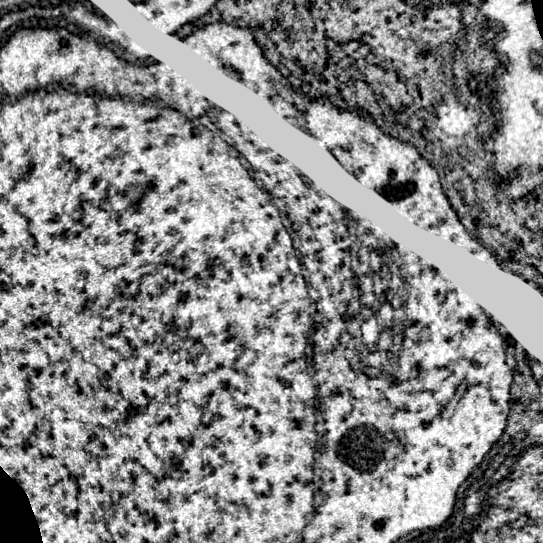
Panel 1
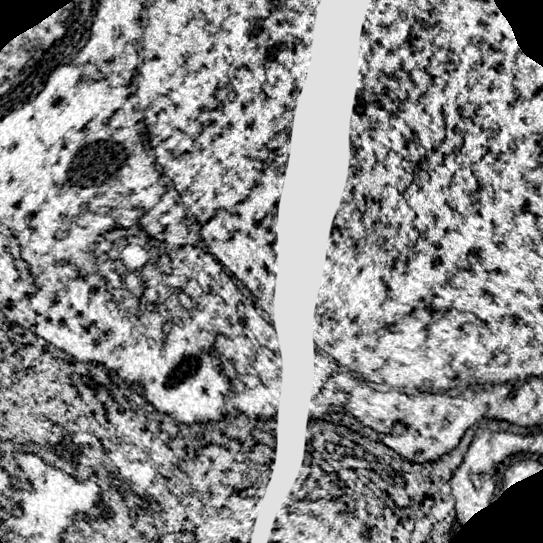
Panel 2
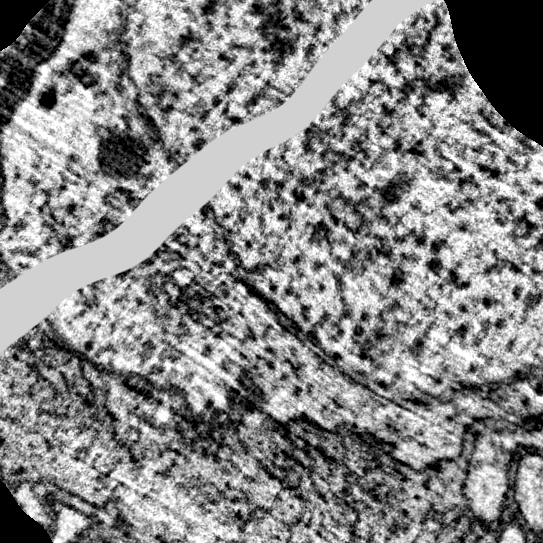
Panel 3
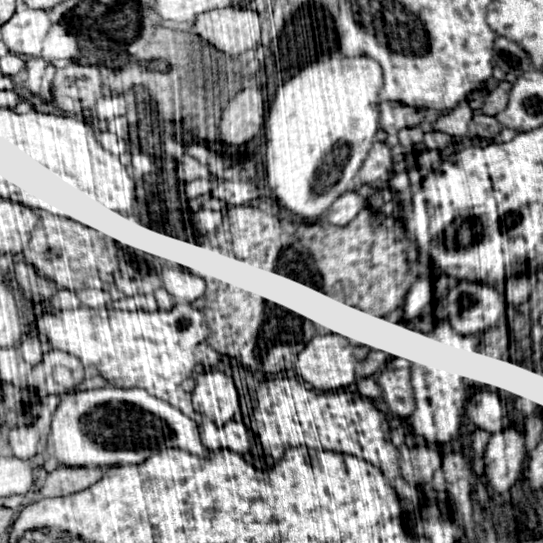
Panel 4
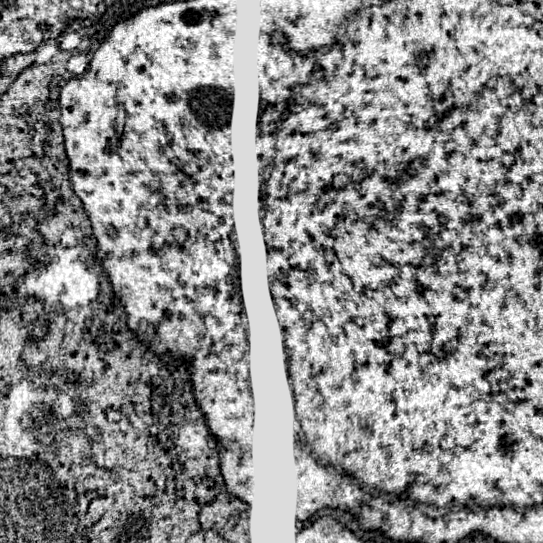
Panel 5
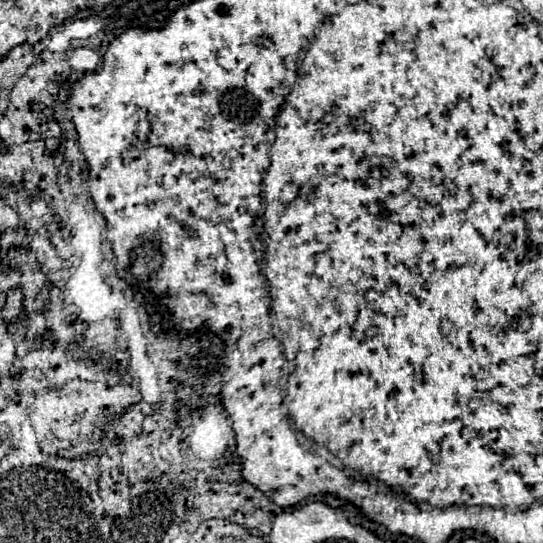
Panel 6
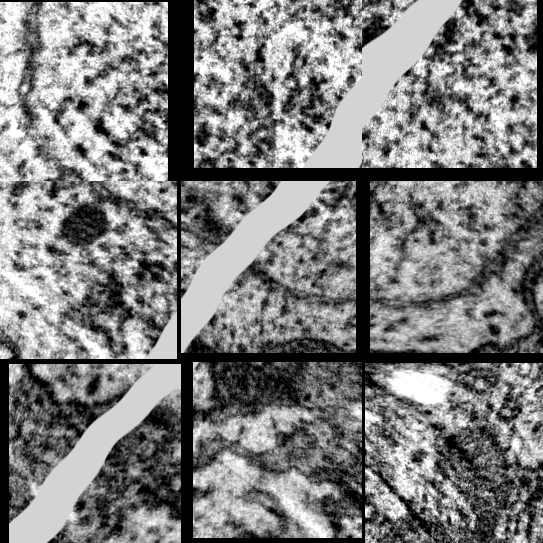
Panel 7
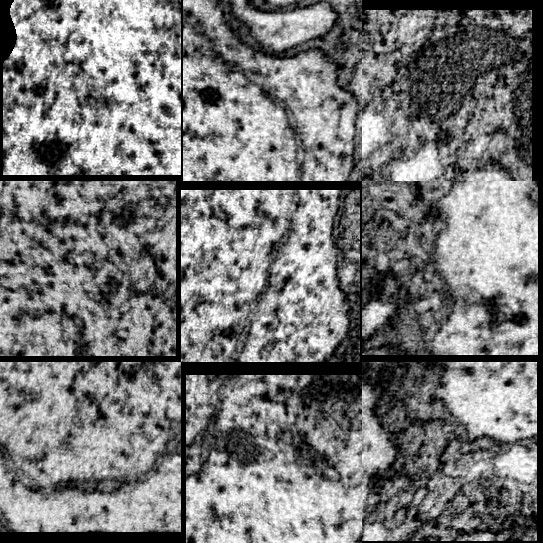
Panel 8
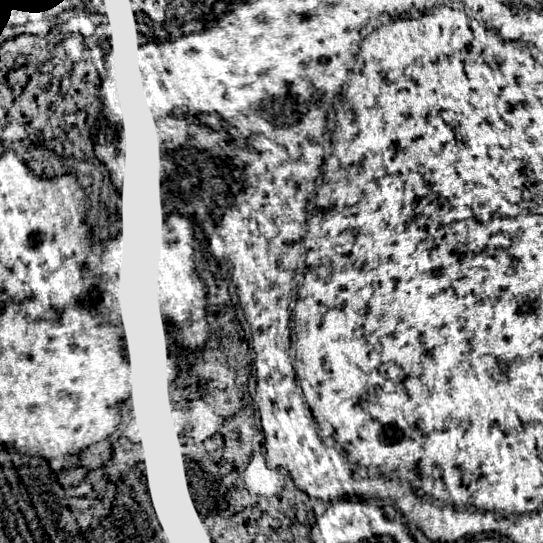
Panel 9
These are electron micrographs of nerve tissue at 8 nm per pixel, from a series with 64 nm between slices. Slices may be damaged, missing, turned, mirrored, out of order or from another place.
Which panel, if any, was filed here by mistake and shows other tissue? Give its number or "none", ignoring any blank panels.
4

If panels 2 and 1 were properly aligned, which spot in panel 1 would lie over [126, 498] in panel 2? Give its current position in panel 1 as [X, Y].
[497, 97]

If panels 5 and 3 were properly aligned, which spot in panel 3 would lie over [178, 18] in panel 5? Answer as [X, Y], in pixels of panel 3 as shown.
[37, 109]

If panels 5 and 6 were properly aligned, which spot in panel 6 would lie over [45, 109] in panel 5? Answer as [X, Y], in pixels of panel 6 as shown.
[54, 106]

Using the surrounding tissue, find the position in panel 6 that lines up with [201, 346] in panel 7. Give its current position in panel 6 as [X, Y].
[167, 217]

